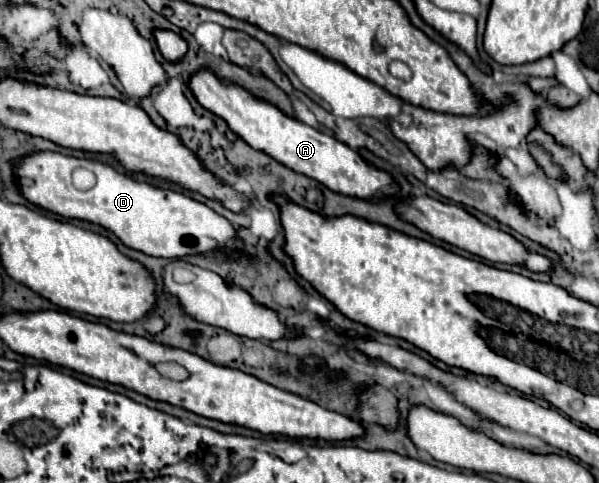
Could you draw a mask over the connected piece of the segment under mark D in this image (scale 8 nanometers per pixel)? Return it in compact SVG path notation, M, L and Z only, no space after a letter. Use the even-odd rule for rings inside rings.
M35 152L21 158L17 176L19 190L29 202L65 218L79 218L101 224L103 228L111 230L125 246L141 250L149 256L177 260L189 254L203 256L217 250L229 262L249 258L245 246L237 238L237 228L209 206L173 190L159 190L155 186L135 182L103 162L79 160L57 152ZM75 168L87 168L95 174L97 182L91 190L77 190L73 186L71 174Z

